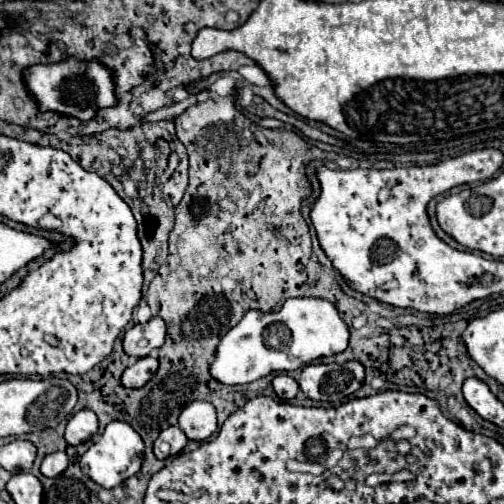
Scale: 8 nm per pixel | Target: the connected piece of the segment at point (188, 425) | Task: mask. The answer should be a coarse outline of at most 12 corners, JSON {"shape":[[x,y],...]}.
{"shape":[[194,401],[180,415],[192,441],[206,441],[216,427],[216,409]]}

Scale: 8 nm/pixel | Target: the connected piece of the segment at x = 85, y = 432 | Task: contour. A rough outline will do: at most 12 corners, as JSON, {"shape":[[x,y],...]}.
{"shape":[[82,409],[66,423],[64,439],[80,445],[98,431],[94,411]]}

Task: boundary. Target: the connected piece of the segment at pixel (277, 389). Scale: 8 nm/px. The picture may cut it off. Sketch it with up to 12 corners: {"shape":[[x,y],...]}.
{"shape":[[276,375],[272,385],[282,401],[292,401],[300,391],[290,375]]}

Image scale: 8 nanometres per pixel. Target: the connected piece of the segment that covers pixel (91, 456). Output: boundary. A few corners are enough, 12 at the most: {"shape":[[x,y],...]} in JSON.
{"shape":[[112,421],[80,457],[82,473],[112,489],[140,471],[144,443]]}

